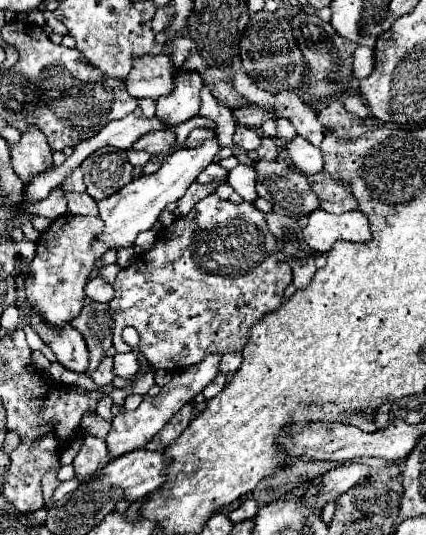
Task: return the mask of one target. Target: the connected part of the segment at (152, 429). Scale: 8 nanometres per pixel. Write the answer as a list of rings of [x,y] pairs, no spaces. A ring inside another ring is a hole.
[[[206,355],[202,363],[188,367],[186,371],[176,371],[172,375],[172,381],[168,385],[162,387],[162,391],[156,397],[144,397],[142,403],[138,405],[138,409],[134,411],[122,411],[120,415],[114,417],[112,421],[112,429],[106,437],[106,445],[110,451],[110,459],[126,453],[126,451],[134,451],[134,447],[144,447],[164,425],[166,421],[178,413],[178,409],[186,403],[190,403],[216,375],[218,375],[218,363],[220,363],[220,355]]]

